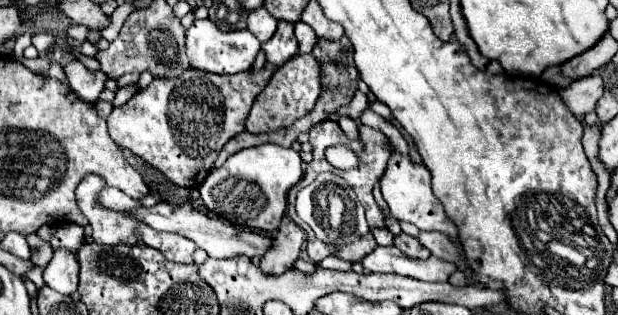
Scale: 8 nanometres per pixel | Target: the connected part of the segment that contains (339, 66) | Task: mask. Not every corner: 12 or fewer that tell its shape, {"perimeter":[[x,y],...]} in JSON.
{"perimeter":[[348,38],[318,40],[322,96],[288,134],[308,132],[346,106],[360,78]]}

